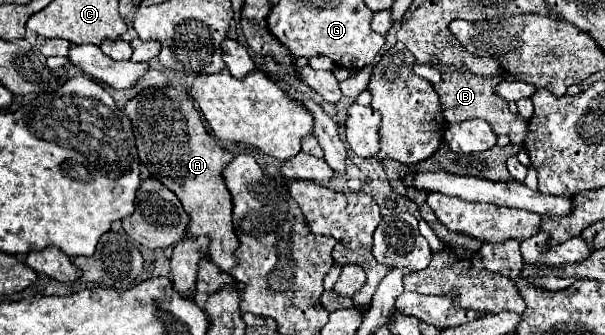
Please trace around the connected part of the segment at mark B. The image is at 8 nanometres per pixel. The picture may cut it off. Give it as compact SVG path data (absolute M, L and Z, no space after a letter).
M443 67L441 83L435 83L433 89L441 99L441 109L443 109L447 123L461 123L461 121L479 117L491 125L495 135L509 135L513 145L521 145L527 135L527 121L519 115L513 115L509 111L507 101L495 93L495 85L499 85L501 81L503 81L503 73L497 73L493 77L477 77L465 67L461 67L461 69Z

